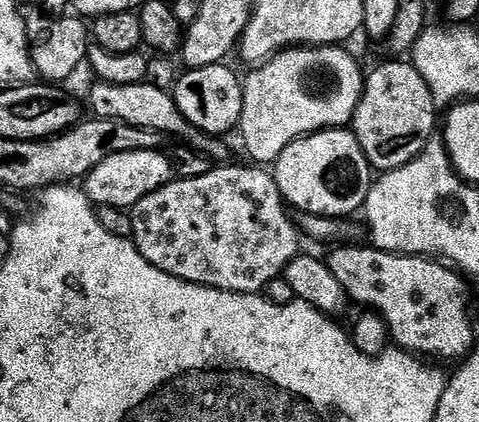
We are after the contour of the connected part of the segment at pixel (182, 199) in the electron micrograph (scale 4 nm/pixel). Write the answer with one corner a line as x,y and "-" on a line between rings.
217,165
213,170
203,173
203,177
191,177
190,179
174,178
165,186
155,189
155,193
147,193
147,197
143,197
128,212
129,219
133,222
133,235
131,234
131,242
137,246
137,252
143,256
151,265
155,265
155,269
159,269
163,273
167,273
171,277
179,277
188,283
195,285
203,285
204,287
214,287
220,291
234,291
240,295
251,295
254,293
264,292
264,287
268,283
273,283
282,278
285,273
285,266
293,260
302,250
302,236
299,234
299,228
295,222
294,216
291,214
290,208
287,206
284,197
281,195
280,189
277,187
277,180
272,174
269,175
264,166
248,165
249,167
225,167
229,165

